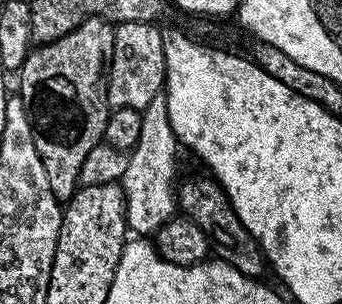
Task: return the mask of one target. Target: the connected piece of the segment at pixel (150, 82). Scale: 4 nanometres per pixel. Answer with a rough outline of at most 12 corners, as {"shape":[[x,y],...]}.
{"shape":[[156,23],[114,27],[113,108],[143,110],[165,87]]}

